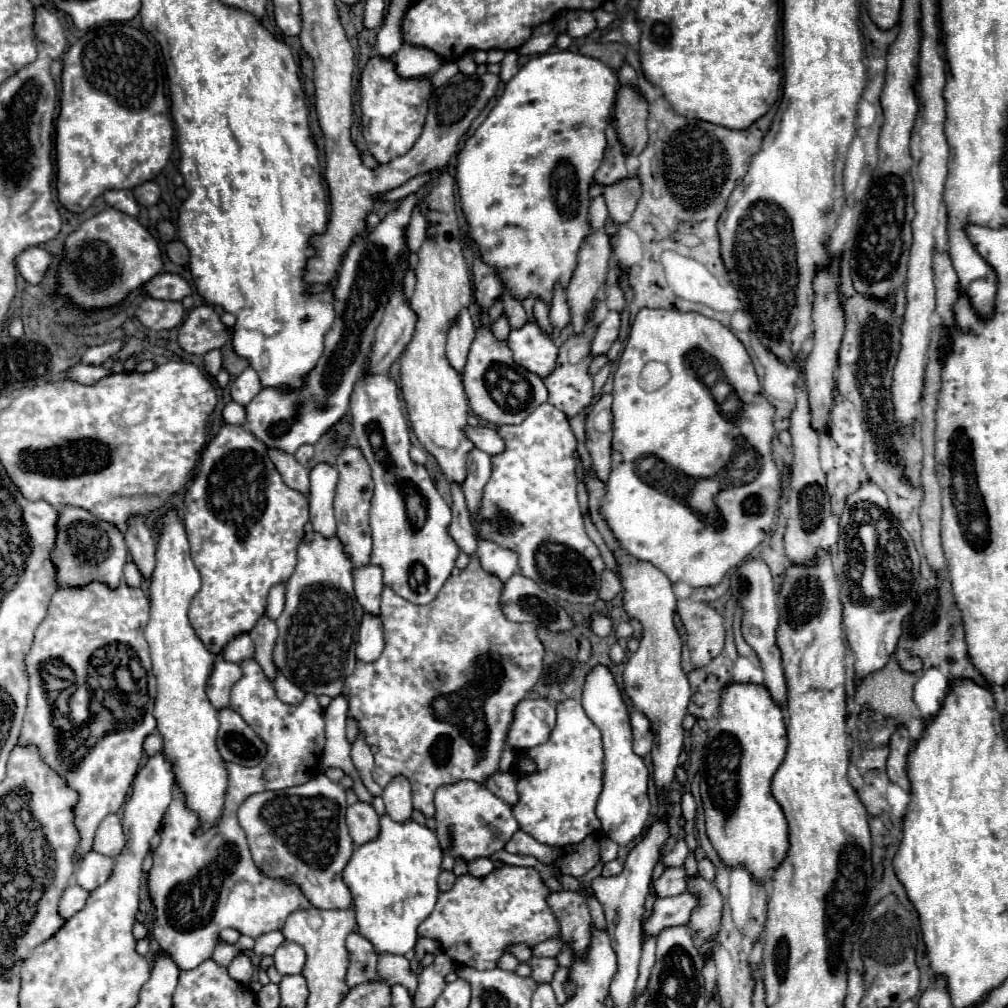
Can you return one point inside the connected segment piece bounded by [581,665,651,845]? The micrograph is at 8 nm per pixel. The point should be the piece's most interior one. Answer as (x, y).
(623, 807)

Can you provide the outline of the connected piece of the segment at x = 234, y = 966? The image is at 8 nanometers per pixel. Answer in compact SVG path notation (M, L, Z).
M239 953L227 967L229 971L229 977L243 983L243 985L249 985L251 977L253 977L253 971L255 971L255 965L251 963L251 959L247 957L247 953Z

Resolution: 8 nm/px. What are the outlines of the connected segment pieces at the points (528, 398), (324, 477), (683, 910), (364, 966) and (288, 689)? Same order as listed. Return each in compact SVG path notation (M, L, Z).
M485 325L479 327L477 333L475 333L475 339L471 343L471 349L469 349L467 363L465 363L465 369L461 373L461 381L463 381L463 389L465 389L465 395L469 399L469 405L471 405L473 413L477 417L493 423L495 427L517 425L529 413L533 413L537 409L537 405L547 401L545 385L531 387L531 395L503 395L503 401L497 401L497 397L491 397L491 387L489 387L489 381L487 381L487 373L493 371L493 369L505 369L505 365L507 365L507 371L509 369L517 369L517 365L515 365L515 361L511 357L511 349L507 347L507 341L495 339L495 335L491 333L489 327L485 327Z
M319 463L311 469L311 495L309 495L309 511L313 531L321 533L323 537L335 537L335 515L333 515L333 499L335 499L335 485L337 485L337 469Z
M689 893L657 899L653 905L653 913L643 923L643 935L655 937L665 927L687 925L689 915L695 909L695 905L697 905L697 897L693 897Z
M351 933L347 937L347 951L351 955L351 965L347 971L347 985L355 987L367 981L377 979L377 953L375 947L361 937L359 933Z
M281 673L277 675L273 687L275 687L277 697L279 697L283 703L287 703L287 705L299 705L299 703L305 699L305 693L303 693L297 685L293 685L291 681L287 681L287 677L283 677Z

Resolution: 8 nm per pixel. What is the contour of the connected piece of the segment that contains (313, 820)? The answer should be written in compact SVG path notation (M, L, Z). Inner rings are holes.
M323 773L303 785L281 791L263 791L251 795L239 809L239 825L247 833L251 855L259 871L267 877L279 877L285 883L295 883L309 903L317 909L345 909L351 905L351 891L343 883L343 869L353 853L353 841L345 825L345 789L333 783Z

